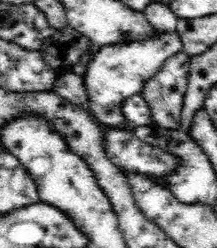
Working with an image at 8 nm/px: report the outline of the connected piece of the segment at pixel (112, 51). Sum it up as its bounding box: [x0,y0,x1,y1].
[82,31,182,129]

